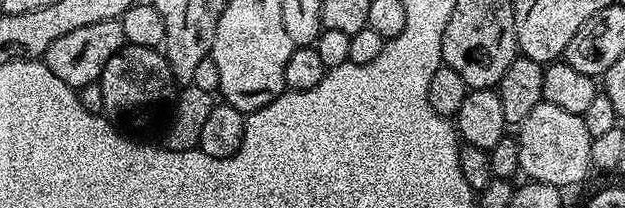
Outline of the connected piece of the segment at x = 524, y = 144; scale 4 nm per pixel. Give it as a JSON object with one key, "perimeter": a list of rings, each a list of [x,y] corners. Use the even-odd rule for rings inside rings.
{"perimeter":[[[542,101],[540,104],[536,104],[536,108],[532,108],[532,112],[528,112],[528,116],[520,123],[517,130],[518,168],[523,175],[526,173],[525,177],[529,181],[567,188],[566,186],[574,186],[592,174],[590,164],[591,136],[583,115],[568,112],[566,109],[558,107],[557,104],[548,104]]]}

